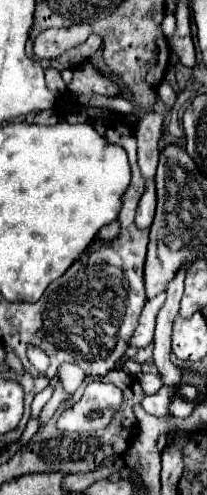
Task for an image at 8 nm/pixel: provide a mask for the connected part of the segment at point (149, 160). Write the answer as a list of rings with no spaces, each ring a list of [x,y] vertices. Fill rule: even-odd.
[[[146,111],[136,127],[136,139],[138,139],[138,165],[144,175],[144,179],[154,179],[156,165],[158,165],[158,143],[162,137],[162,123],[164,113]]]

